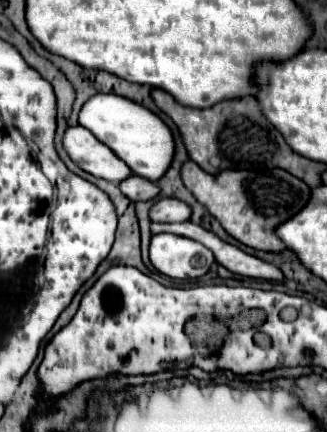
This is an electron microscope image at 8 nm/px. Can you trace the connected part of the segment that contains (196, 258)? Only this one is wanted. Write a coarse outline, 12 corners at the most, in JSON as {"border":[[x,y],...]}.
{"border":[[154,235],[152,265],[172,279],[196,279],[210,249],[180,235]]}

